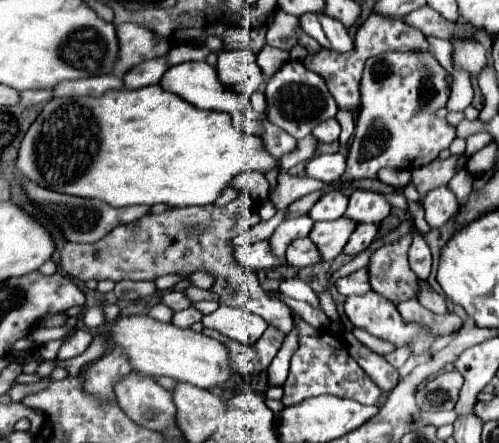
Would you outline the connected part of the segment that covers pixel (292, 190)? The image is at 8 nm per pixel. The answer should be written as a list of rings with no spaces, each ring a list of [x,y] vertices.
[[[281,171],[277,181],[279,181],[279,185],[277,185],[275,193],[271,195],[271,201],[275,201],[277,209],[289,207],[299,197],[303,197],[307,193],[313,193],[313,191],[323,191],[329,185],[317,181],[317,179],[291,179],[287,175],[287,171]]]

